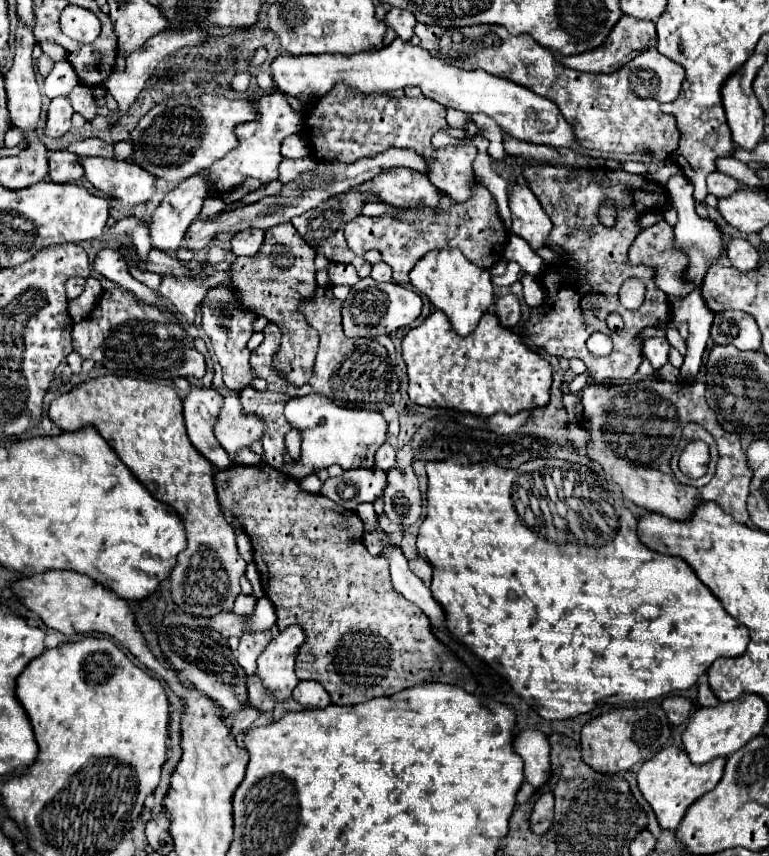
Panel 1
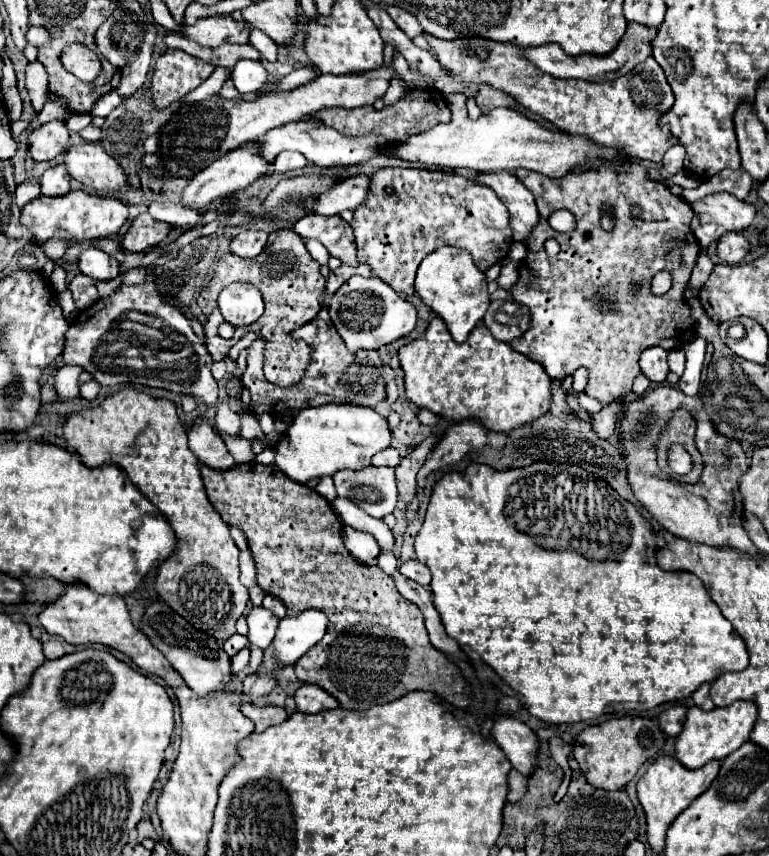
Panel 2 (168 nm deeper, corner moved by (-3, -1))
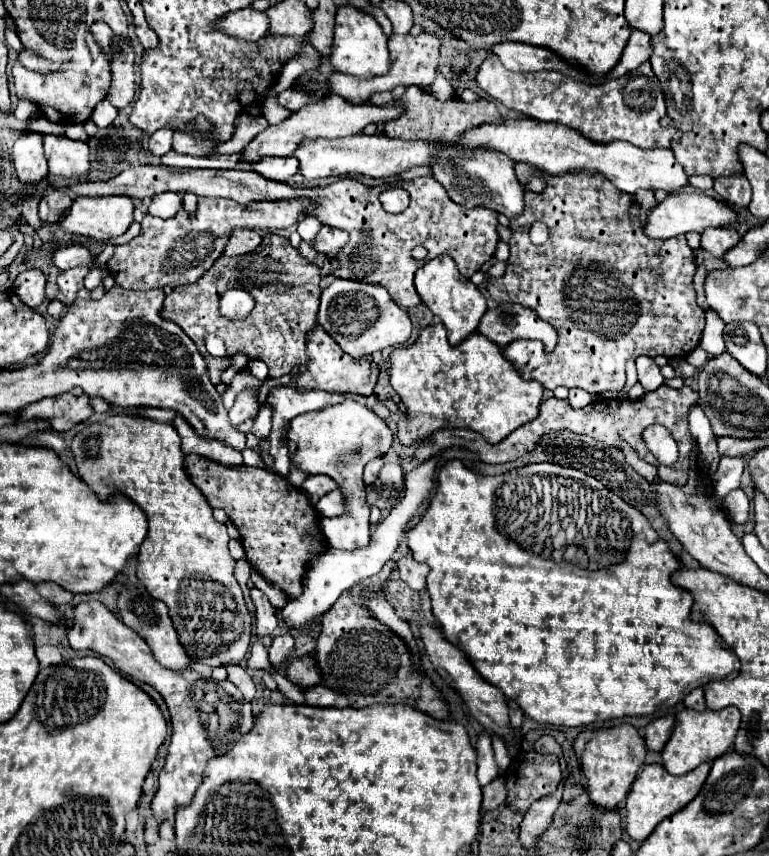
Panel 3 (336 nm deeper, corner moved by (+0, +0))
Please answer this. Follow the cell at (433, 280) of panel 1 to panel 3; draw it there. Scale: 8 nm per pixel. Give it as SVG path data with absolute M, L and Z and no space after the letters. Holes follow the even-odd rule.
M437 255L435 259L427 261L415 273L415 289L421 301L431 309L431 313L437 315L447 327L447 339L451 345L459 345L465 337L469 337L477 329L483 313L487 311L483 293L469 281L469 277L459 275L457 265L453 263L453 259L449 259L449 255Z

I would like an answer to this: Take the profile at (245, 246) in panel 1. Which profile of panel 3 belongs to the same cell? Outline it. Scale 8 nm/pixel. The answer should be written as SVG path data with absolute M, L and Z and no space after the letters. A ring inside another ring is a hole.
M237 229L233 231L233 235L227 241L225 247L225 255L229 257L239 257L239 255L247 255L251 251L255 251L261 243L261 235L257 231L251 229Z

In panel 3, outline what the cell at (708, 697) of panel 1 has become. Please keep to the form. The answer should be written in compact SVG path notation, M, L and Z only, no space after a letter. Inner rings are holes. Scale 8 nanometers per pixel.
M693 689L687 697L685 697L685 707L691 707L695 711L705 711L707 705L705 705L705 691L703 689Z

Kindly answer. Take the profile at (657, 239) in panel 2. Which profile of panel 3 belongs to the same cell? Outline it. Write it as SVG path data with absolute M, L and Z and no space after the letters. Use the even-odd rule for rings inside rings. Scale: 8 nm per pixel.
M517 163L515 165L515 173L517 173L517 179L521 183L521 177L523 177L523 185L525 185L525 209L523 213L517 217L517 219L511 219L509 227L513 229L513 237L509 241L509 247L511 247L511 257L507 259L507 271L503 277L495 279L493 281L493 287L491 287L491 279L487 283L487 291L491 293L491 297L495 301L517 301L525 307L531 307L533 311L537 311L537 315L543 319L543 321L549 321L549 325L555 327L555 331L559 333L559 339L557 339L557 347L555 351L549 353L549 359L545 359L544 345L542 341L532 339L519 339L519 341L513 341L509 345L503 347L503 355L521 371L521 375L525 379L537 379L545 389L553 391L555 387L563 385L567 389L571 387L579 387L579 389L585 389L587 393L591 395L599 395L599 393L615 393L615 391L621 391L623 385L625 385L625 363L627 359L631 357L637 357L637 355L667 355L667 357L687 357L697 345L699 345L699 339L701 339L701 333L703 333L703 327L705 327L705 313L703 309L695 303L695 289L693 289L693 275L695 275L695 253L693 249L687 245L687 239L685 235L677 235L673 239L649 239L645 235L645 215L657 205L655 201L655 193L653 191L637 191L635 195L629 195L629 193L623 193L619 191L617 187L613 187L609 183L609 179L605 179L603 175L599 173L585 173L585 171L579 171L579 173L565 173L561 177L553 177L553 175L547 175L547 173L539 173L537 169L529 167L527 163ZM531 175L537 175L537 177L543 177L545 179L545 189L541 193L535 193L531 189L527 189L527 181ZM637 199L637 203L641 205L641 215L637 219L631 219L627 215L627 207L629 203ZM535 221L543 221L547 227L549 227L549 241L543 243L543 245L533 245L527 231L529 231L529 225L535 223Z

